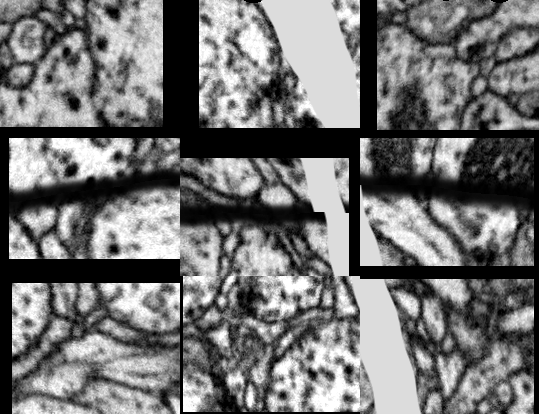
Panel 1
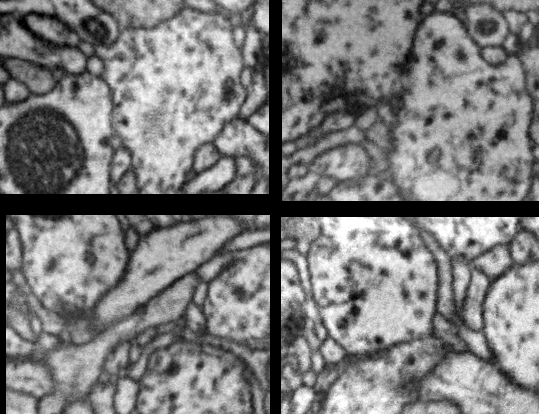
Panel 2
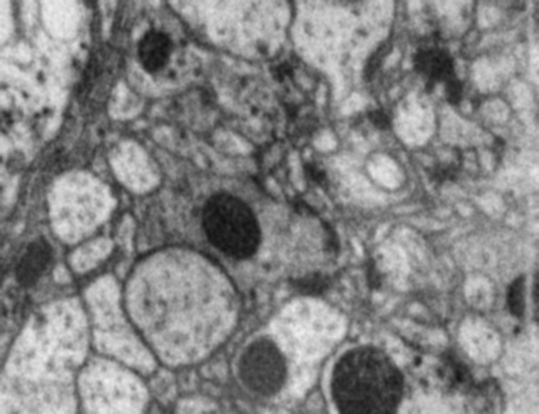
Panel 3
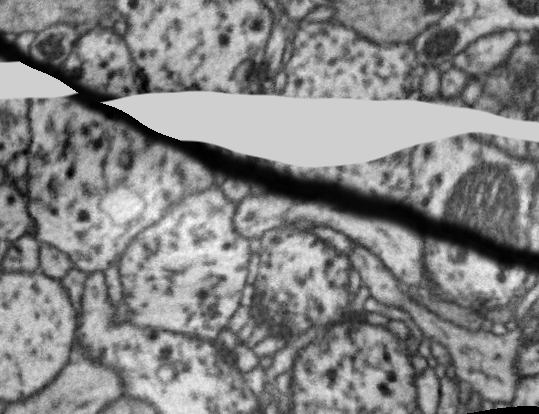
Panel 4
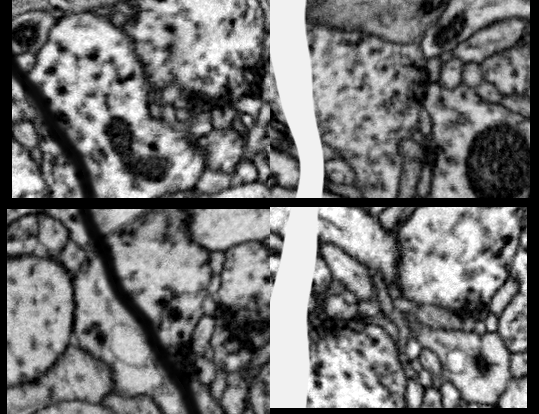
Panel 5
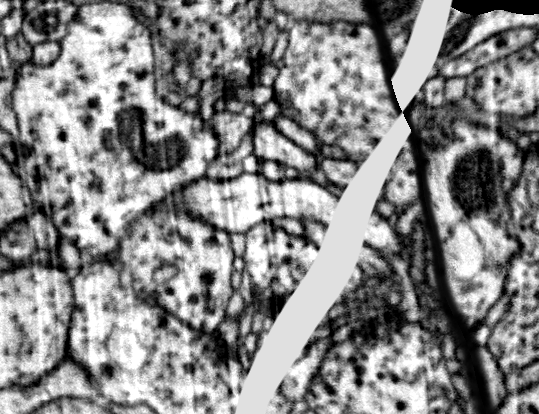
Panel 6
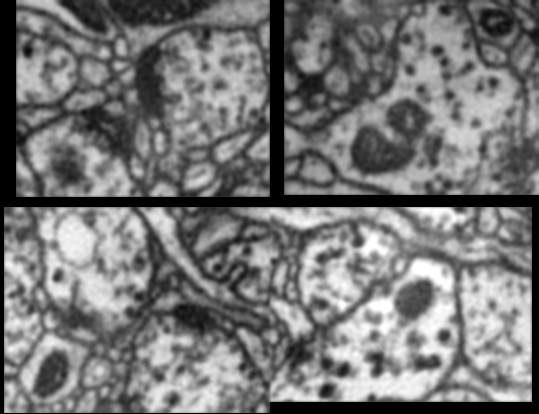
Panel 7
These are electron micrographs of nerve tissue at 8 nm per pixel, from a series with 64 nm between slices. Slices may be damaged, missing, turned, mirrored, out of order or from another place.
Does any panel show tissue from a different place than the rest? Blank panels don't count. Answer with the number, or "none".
3

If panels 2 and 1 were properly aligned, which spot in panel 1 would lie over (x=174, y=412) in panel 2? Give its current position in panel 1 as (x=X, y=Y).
(x=346, y=391)

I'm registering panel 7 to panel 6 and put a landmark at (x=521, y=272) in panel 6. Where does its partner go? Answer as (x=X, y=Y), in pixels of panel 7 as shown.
(x=21, y=259)

